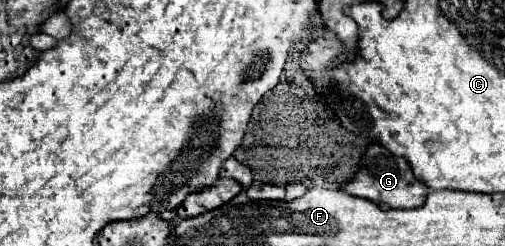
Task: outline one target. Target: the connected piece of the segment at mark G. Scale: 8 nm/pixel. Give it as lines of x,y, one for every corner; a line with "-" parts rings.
381,144
367,146
367,154
363,154
363,166
359,166
359,174
355,174
351,182
345,182
341,190
351,196
359,196
381,206
385,204
389,208
417,208
419,204
423,204
423,198
429,192
429,188
413,176
413,170
407,164
407,160
393,156

